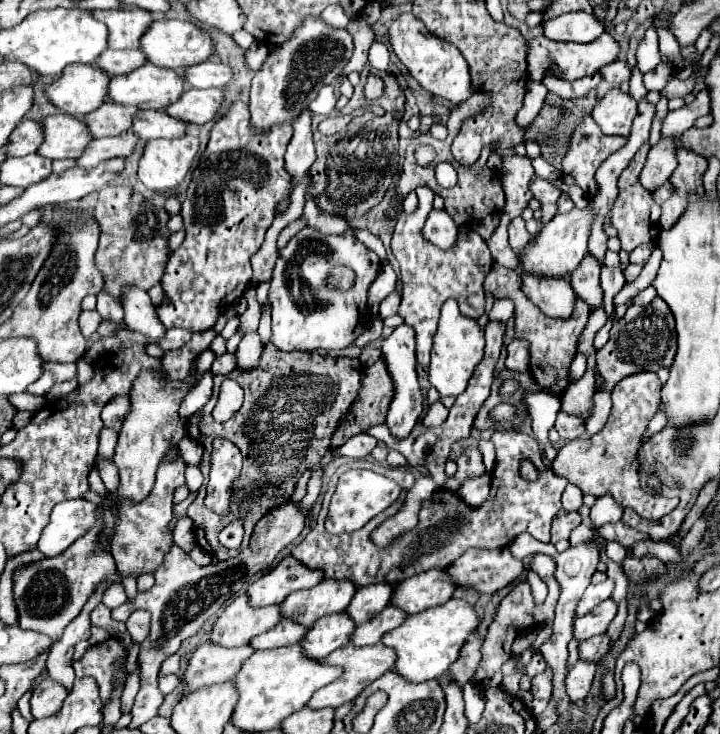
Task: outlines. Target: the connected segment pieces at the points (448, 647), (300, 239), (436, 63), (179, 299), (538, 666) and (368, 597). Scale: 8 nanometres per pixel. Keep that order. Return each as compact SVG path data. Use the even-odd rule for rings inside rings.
M452 598L442 606L408 616L404 624L384 634L382 644L396 650L398 660L394 664L394 670L398 674L402 674L410 682L426 682L426 680L442 678L442 674L448 672L452 662L458 660L466 638L478 630L478 624L480 618L474 606L470 606L464 598Z
M348 226L344 234L322 234L320 230L302 228L284 248L278 250L278 260L274 266L274 274L270 280L270 304L272 304L272 344L282 352L314 352L318 348L324 350L340 350L352 344L368 326L370 322L370 310L366 304L366 294L370 284L380 272L380 260L374 252L370 252L358 238L356 228ZM336 264L350 266L356 272L354 286L342 294L332 294L324 286L324 278L328 270L332 270Z
M412 12L400 14L396 22L390 26L390 44L396 56L400 58L400 62L408 68L410 76L414 76L418 84L430 94L446 98L454 104L462 104L474 96L476 90L472 86L470 68L468 68L468 62L462 58L460 50L452 48L450 42L440 40L434 34L430 34L426 26Z
M244 102L232 104L228 114L214 124L208 148L204 150L198 168L192 172L192 182L188 186L186 200L180 210L186 238L182 246L170 254L166 274L162 276L162 288L166 296L170 296L170 300L156 308L156 312L162 324L166 324L166 328L190 324L190 332L210 330L218 320L218 310L224 310L226 306L242 298L246 286L252 282L250 258L260 250L264 234L272 224L278 202L282 202L282 198L288 198L294 188L294 184L290 182L290 174L286 174L284 168L284 152L290 138L290 124L274 126L272 132L266 136L254 134L250 130L248 104Z
M534 654L532 660L530 660L530 664L526 666L526 674L528 674L530 678L534 678L536 674L540 674L540 672L544 672L544 670L546 670L546 662L544 662L544 658L542 658L540 654Z
M392 586L358 588L346 612L354 618L356 624L368 622L370 618L374 618L374 614L378 614L378 610L384 610L390 604L392 594L394 594Z

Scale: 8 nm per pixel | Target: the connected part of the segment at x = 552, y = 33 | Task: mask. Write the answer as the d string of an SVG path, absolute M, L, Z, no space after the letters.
M568 12L544 24L546 38L558 42L594 42L604 30L604 24L594 14L586 12Z

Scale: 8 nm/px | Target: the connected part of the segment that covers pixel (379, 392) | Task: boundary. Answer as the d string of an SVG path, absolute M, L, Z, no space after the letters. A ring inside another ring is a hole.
M378 360L370 368L364 368L358 396L352 402L350 410L342 416L338 428L334 430L330 448L342 446L350 436L366 432L376 424L384 424L392 392L394 386L382 360Z

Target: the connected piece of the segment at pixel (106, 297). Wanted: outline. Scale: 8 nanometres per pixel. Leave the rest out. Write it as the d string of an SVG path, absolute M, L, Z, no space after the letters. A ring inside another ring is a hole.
M100 292L98 294L98 306L96 306L96 312L102 316L102 320L110 320L110 322L122 322L122 306L118 304L118 300L114 300L110 294L106 292Z

